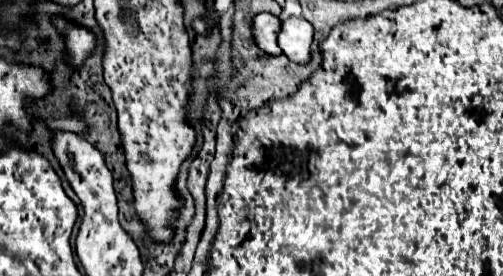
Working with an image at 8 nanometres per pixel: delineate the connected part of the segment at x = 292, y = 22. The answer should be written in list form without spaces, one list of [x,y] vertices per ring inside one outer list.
[[[289,16],[281,20],[281,32],[277,36],[277,44],[289,60],[297,64],[309,62],[311,42],[313,42],[313,28],[305,18]]]

